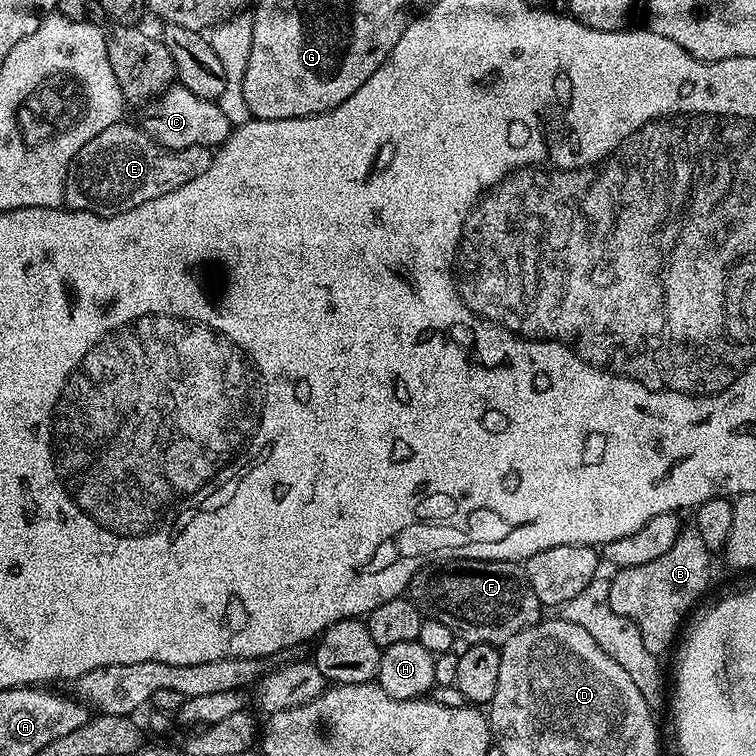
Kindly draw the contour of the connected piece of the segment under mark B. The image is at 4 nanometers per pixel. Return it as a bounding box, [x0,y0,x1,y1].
[608,526,712,657]

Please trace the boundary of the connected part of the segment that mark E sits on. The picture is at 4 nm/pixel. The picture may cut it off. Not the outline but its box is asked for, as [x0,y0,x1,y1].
[64,122,214,216]

